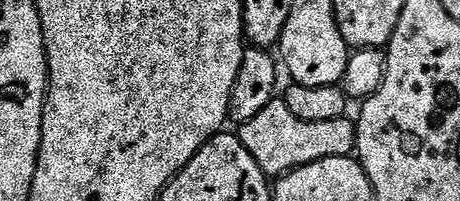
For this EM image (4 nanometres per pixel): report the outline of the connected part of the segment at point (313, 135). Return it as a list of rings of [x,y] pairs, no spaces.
[[[277,97],[253,121],[242,124],[237,134],[263,172],[269,177],[278,177],[325,157],[351,155],[355,150],[355,123],[349,120],[344,117],[337,121],[301,121],[301,117],[289,113],[286,98]]]

